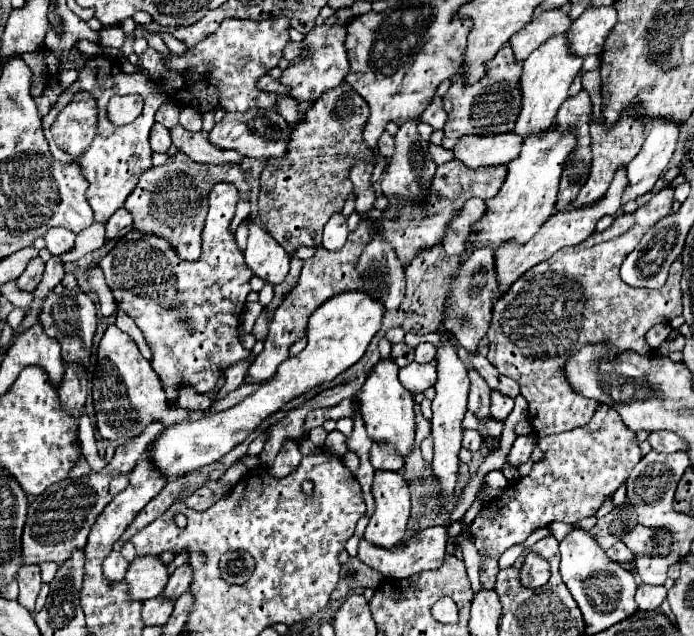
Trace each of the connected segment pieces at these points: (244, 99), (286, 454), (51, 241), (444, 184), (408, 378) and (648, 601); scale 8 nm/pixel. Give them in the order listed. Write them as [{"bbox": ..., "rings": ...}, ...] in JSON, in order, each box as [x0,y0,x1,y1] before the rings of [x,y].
[{"bbox":[138,17,290,113],"rings":[[[276,17],[276,19],[266,19],[266,21],[250,21],[250,19],[224,19],[220,23],[220,27],[208,35],[204,41],[200,41],[198,45],[190,47],[184,55],[176,55],[170,53],[168,59],[162,57],[162,53],[158,53],[156,49],[148,47],[140,59],[138,59],[138,67],[142,67],[144,71],[148,71],[150,79],[152,79],[152,87],[158,93],[164,93],[170,101],[178,103],[180,107],[194,107],[198,113],[206,113],[206,111],[216,111],[216,109],[224,109],[224,111],[246,111],[250,107],[256,109],[274,109],[276,107],[276,93],[264,93],[256,87],[256,81],[266,75],[270,69],[274,69],[278,65],[278,61],[282,59],[282,51],[286,47],[286,43],[290,43],[290,19],[286,17]]]},{"bbox":[268,441,302,479],"rings":[[[290,441],[286,447],[282,447],[282,451],[278,453],[274,465],[268,469],[268,473],[276,479],[284,479],[300,465],[300,461],[302,461],[302,455],[300,455],[298,443]]]},{"bbox":[44,229,76,255],"rings":[[[50,229],[44,235],[46,247],[52,255],[62,255],[62,253],[74,249],[74,239],[76,239],[76,235],[72,231],[66,231],[66,229]]]},{"bbox":[376,159,506,263],"rings":[[[456,159],[448,161],[436,169],[436,177],[430,187],[430,199],[426,203],[426,211],[422,211],[420,205],[414,205],[410,201],[388,199],[390,205],[384,211],[382,219],[378,219],[376,223],[380,223],[382,235],[386,235],[386,241],[394,247],[394,251],[398,253],[398,259],[402,259],[402,263],[408,263],[422,249],[432,247],[434,243],[442,239],[450,219],[454,217],[454,211],[458,211],[462,203],[466,203],[470,197],[480,197],[484,201],[494,197],[500,191],[504,179],[506,179],[506,167],[470,169],[464,163],[458,163]]]},{"bbox":[400,363,436,393],"rings":[[[410,363],[400,369],[400,383],[412,393],[424,393],[428,387],[436,383],[436,363]]]},{"bbox":[636,585,666,611],"rings":[[[640,585],[636,591],[636,603],[640,611],[656,611],[660,603],[666,597],[664,587],[650,587],[650,585]]]}]

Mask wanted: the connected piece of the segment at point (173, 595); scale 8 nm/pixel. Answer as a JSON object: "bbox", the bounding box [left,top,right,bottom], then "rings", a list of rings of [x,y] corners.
{"bbox":[164,563,192,599],"rings":[[[184,563],[182,567],[178,567],[170,581],[168,581],[168,587],[164,589],[164,597],[168,599],[178,599],[186,589],[190,589],[190,583],[192,583],[192,567],[188,563]]]}

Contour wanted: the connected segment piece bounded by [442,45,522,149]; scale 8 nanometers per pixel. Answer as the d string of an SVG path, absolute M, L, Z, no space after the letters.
M504 45L488 63L486 75L472 83L464 85L464 79L458 79L450 85L448 93L444 95L444 109L448 113L448 121L444 127L442 147L452 149L458 137L474 133L474 135L496 135L496 133L510 133L514 129L522 95L518 87L518 79L522 71L522 63L514 63L514 53L510 45Z

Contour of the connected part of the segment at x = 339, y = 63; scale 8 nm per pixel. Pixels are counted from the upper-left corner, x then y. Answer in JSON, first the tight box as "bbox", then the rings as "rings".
{"bbox":[282,25,348,101],"rings":[[[322,25],[322,27],[314,27],[304,43],[308,45],[308,49],[304,49],[304,53],[308,55],[308,59],[294,59],[290,63],[290,67],[284,71],[282,75],[282,83],[290,85],[290,95],[298,101],[316,101],[324,91],[338,87],[348,71],[348,59],[346,59],[346,47],[344,47],[344,39],[346,39],[346,27],[344,25]]]}

